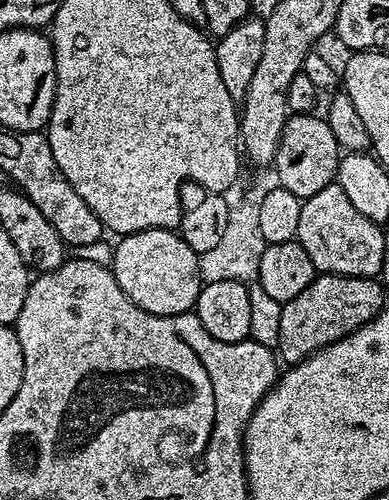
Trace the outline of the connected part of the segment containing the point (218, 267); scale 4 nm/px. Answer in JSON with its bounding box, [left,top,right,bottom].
[199,178,266,285]

